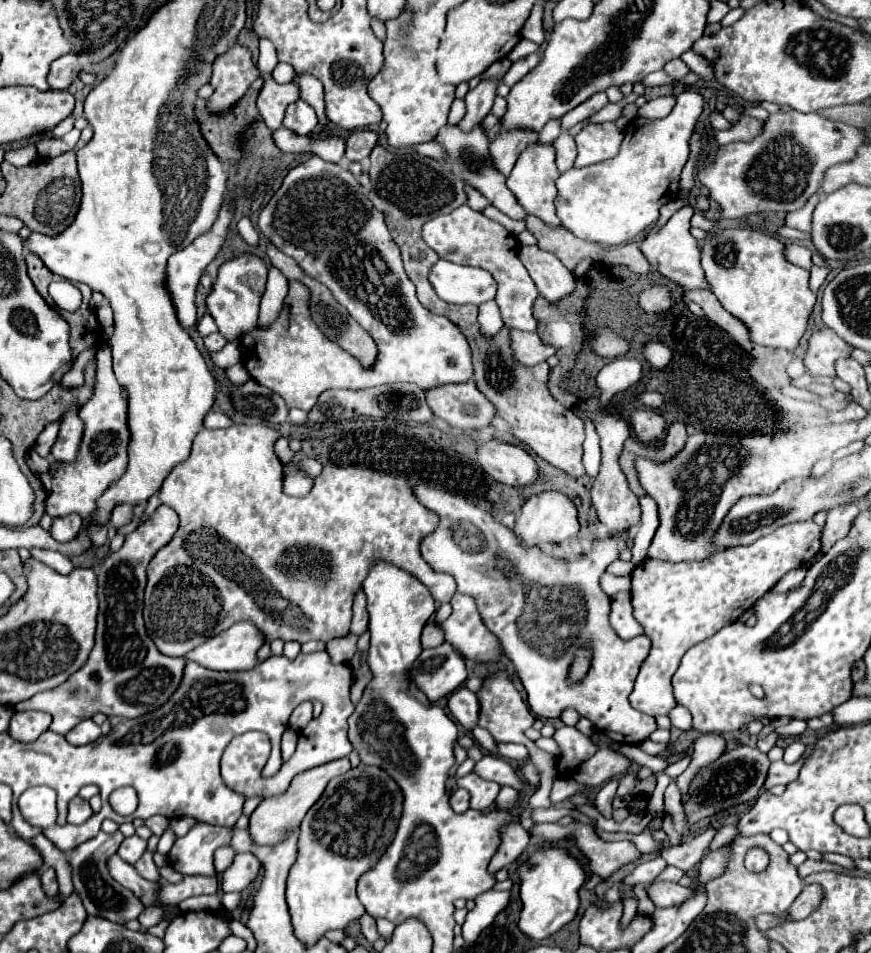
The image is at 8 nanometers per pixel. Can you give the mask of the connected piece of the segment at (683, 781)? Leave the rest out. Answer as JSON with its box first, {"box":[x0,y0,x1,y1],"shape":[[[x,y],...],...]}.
{"box":[677,734,725,796],"shape":[[[700,734],[694,741],[693,749],[695,750],[691,755],[689,770],[677,776],[677,786],[681,790],[681,796],[689,794],[689,784],[699,774],[699,770],[703,770],[705,766],[711,766],[719,756],[725,754],[725,738],[719,734]]]}

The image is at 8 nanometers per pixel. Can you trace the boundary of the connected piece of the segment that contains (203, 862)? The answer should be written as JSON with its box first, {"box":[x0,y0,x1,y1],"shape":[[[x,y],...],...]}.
{"box":[169,822,231,876],"shape":[[[197,822],[187,836],[177,838],[173,848],[169,850],[169,864],[183,876],[215,876],[215,866],[213,866],[213,854],[219,846],[225,846],[231,842],[231,828],[219,828],[219,826],[211,826],[211,824],[203,824]]]}

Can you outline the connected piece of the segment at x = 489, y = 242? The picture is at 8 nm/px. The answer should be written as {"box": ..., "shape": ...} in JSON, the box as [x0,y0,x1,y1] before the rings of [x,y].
{"box":[423,204,539,332],"shape":[[[467,204],[459,206],[447,216],[439,216],[429,220],[423,226],[423,238],[425,242],[439,254],[439,258],[455,262],[455,264],[465,264],[465,266],[477,266],[483,270],[489,270],[493,278],[499,284],[495,302],[501,308],[503,322],[509,328],[515,330],[527,330],[533,332],[537,328],[537,320],[531,314],[533,302],[539,296],[527,268],[521,264],[517,256],[517,246],[511,246],[511,234],[497,222],[489,220],[481,212],[471,210]]]}

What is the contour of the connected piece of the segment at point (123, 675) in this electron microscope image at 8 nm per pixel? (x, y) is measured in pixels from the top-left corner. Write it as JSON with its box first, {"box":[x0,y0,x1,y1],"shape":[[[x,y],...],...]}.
{"box":[15,504,185,734],"shape":[[[161,504],[147,522],[127,534],[125,544],[117,552],[107,554],[97,572],[99,616],[95,646],[87,662],[63,684],[19,702],[15,710],[47,712],[53,716],[51,730],[67,734],[81,720],[93,718],[97,712],[103,712],[105,716],[139,718],[161,708],[175,694],[183,678],[185,658],[169,658],[157,650],[153,640],[147,636],[141,610],[147,584],[147,564],[161,546],[171,542],[177,528],[177,512]]]}

